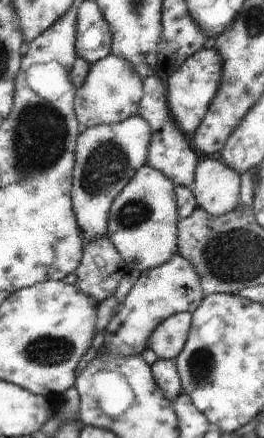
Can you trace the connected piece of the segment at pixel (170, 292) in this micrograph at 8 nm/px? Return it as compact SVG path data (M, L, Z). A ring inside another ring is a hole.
M178 255L162 267L141 273L136 286L130 291L120 313L111 321L101 352L108 351L115 357L142 355L149 348L151 335L159 330L167 319L182 312L193 314L205 298L202 279L194 264L185 256Z

